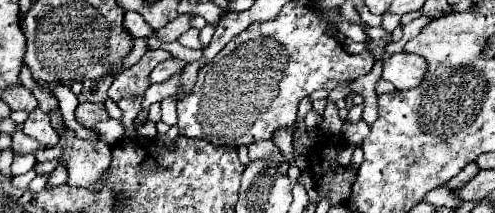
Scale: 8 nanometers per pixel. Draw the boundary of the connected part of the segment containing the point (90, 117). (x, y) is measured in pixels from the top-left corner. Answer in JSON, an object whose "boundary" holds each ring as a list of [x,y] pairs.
{"boundary":[[[84,102],[84,104],[78,104],[78,108],[76,108],[76,120],[78,120],[78,124],[82,124],[86,130],[92,130],[92,132],[98,136],[98,132],[94,130],[94,124],[96,124],[96,122],[110,120],[110,114],[108,114],[108,110],[106,110],[104,104]]]}

